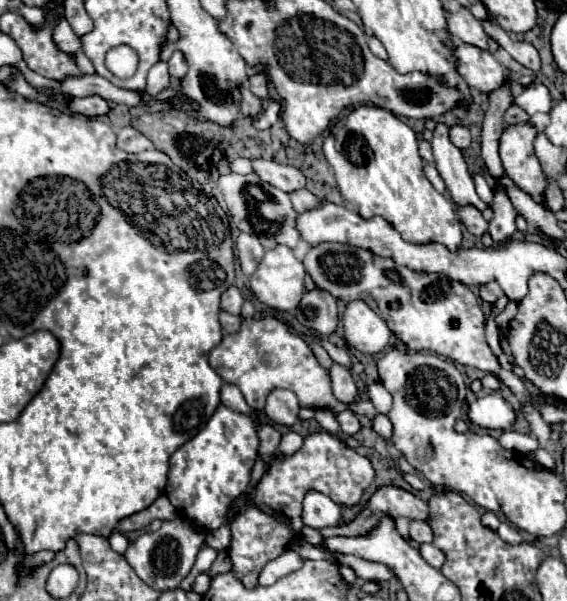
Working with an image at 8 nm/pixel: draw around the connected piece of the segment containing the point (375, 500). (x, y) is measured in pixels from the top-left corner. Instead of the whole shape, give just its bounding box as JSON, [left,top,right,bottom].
[320,486,428,536]

